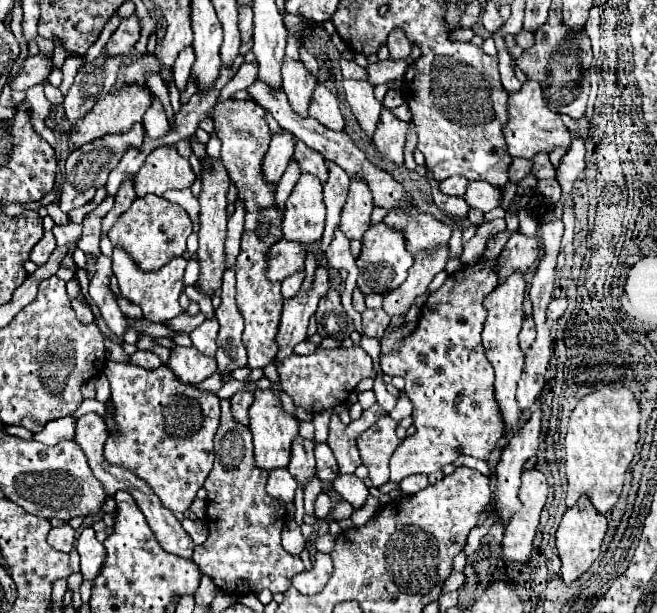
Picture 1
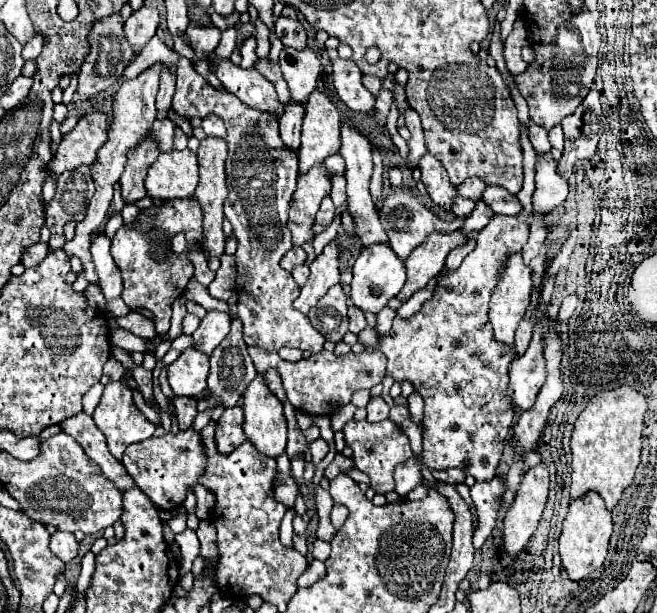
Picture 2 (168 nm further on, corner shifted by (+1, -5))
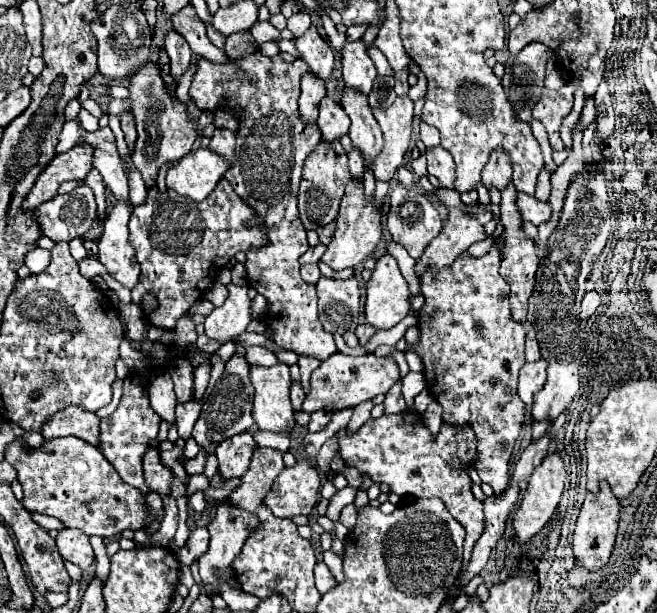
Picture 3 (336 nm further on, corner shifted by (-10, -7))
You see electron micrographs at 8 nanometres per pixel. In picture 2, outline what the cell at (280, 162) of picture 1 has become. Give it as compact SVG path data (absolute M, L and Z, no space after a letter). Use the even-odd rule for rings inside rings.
M289 101L285 105L285 113L279 119L279 131L281 131L281 139L285 141L287 147L293 147L293 149L299 147L303 115L305 115L305 107L303 105L293 103L293 101Z

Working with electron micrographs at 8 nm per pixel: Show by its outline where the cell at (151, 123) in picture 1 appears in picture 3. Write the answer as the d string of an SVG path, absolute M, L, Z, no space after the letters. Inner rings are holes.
M168 31L168 35L166 35L166 53L170 57L170 75L178 83L182 79L182 75L190 69L192 51L190 51L188 43L184 41L184 37L180 37L180 33Z

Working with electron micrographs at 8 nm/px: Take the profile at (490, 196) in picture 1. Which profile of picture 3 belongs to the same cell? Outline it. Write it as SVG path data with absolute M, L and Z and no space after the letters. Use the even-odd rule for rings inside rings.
M526 193L516 195L516 205L524 221L532 221L534 225L540 225L550 219L550 205L538 201L536 197L530 197Z

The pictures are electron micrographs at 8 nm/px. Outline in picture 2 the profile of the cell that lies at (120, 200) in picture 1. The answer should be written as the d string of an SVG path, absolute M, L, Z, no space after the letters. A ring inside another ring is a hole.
M151 133L137 147L133 147L133 151L129 151L125 171L123 171L121 179L119 179L125 203L133 203L133 201L147 195L143 181L145 181L147 169L157 161L159 153L161 151L159 151L157 143L151 139Z

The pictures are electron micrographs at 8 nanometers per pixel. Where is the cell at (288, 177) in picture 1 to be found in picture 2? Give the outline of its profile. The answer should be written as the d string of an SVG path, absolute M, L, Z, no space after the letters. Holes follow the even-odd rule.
M313 91L305 103L305 119L299 147L299 171L305 173L313 163L323 163L341 147L339 113L331 99Z

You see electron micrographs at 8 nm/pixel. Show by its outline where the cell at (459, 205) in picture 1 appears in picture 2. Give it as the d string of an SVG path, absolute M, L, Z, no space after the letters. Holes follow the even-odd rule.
M425 153L419 161L419 169L421 169L421 181L427 187L429 197L443 209L451 209L453 197L455 197L455 187L449 181L449 175L445 171L445 167L439 163L437 157Z

